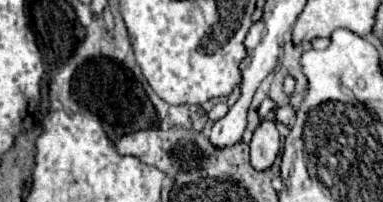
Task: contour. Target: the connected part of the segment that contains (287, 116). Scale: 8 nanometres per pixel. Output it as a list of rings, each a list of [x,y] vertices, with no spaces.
[[[290,104],[280,106],[280,108],[276,110],[276,120],[278,120],[278,122],[282,122],[282,124],[286,124],[286,126],[290,128],[290,126],[294,124],[294,120],[296,120],[296,114],[294,114],[292,106],[290,106]]]

